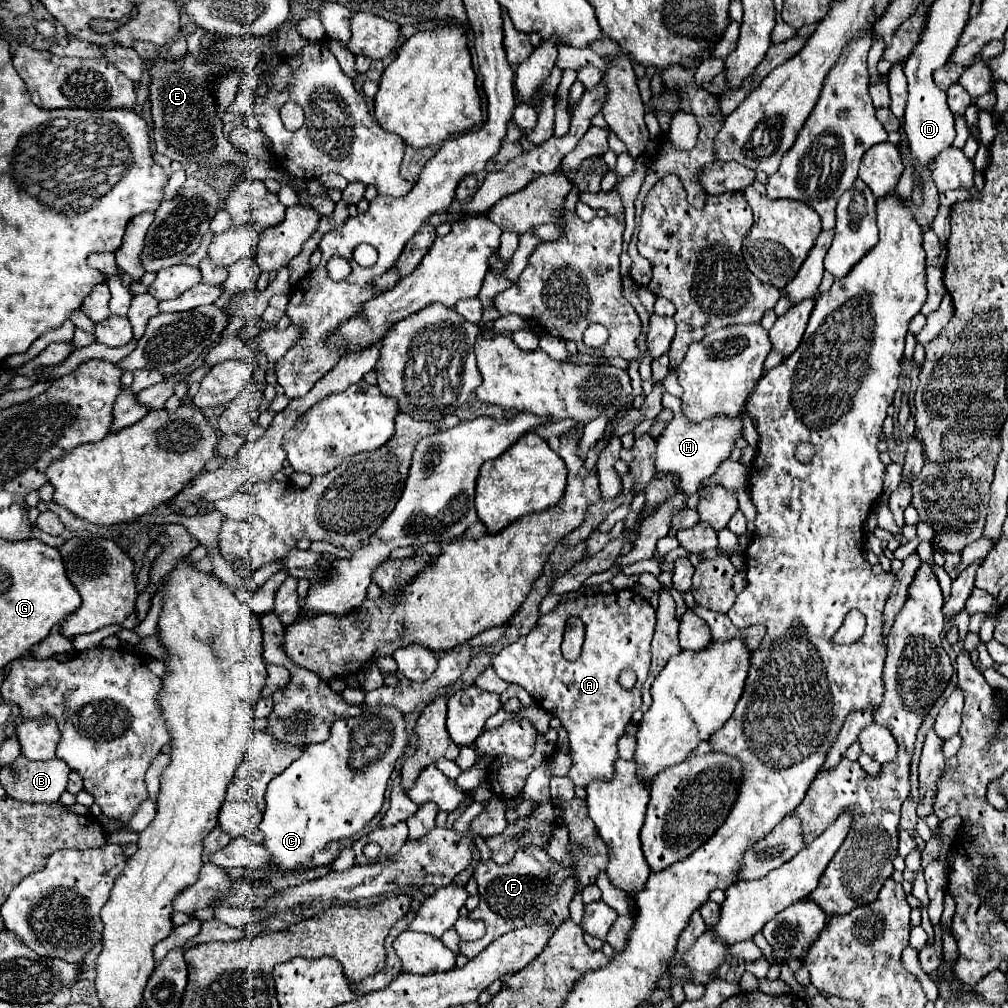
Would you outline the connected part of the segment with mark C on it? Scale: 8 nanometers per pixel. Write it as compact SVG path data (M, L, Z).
M373 707L369 713L363 711L357 717L333 721L327 741L307 747L307 751L303 751L297 761L293 761L269 783L265 795L267 809L259 829L265 833L263 845L269 849L273 863L279 865L279 871L287 871L297 867L297 863L311 861L313 853L325 849L331 841L357 835L379 813L385 799L387 781L395 769L397 759L409 745L409 733L405 729L407 715L403 715L397 707Z

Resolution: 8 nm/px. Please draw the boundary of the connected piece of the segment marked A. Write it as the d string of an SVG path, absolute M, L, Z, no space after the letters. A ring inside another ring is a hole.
M633 589L591 593L565 599L563 603L557 605L555 611L541 615L537 625L525 637L519 637L515 643L503 647L493 657L493 669L501 679L521 685L535 699L539 707L561 719L571 741L569 753L573 757L573 767L569 771L569 777L577 787L587 787L591 781L611 781L615 775L615 761L619 759L617 741L625 735L633 711L641 707L641 687L647 679L651 665L653 631L655 631L655 609L649 609L649 601L637 595ZM569 617L579 617L585 625L585 643L581 657L577 661L567 661L561 655L561 641ZM623 669L631 669L637 673L637 683L631 691L623 689L617 683L617 677Z

